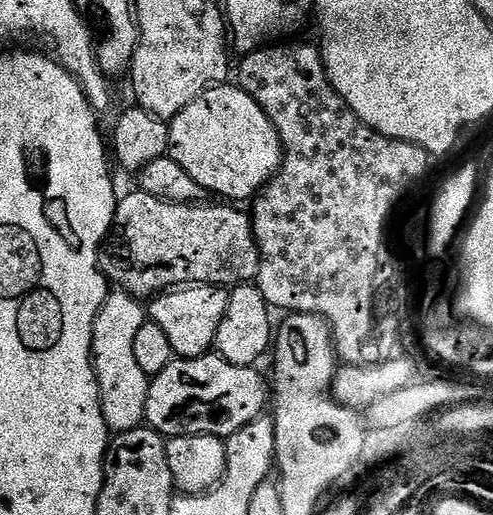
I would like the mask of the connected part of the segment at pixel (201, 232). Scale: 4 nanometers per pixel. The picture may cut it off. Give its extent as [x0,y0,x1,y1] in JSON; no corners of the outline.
[111,190,259,298]

